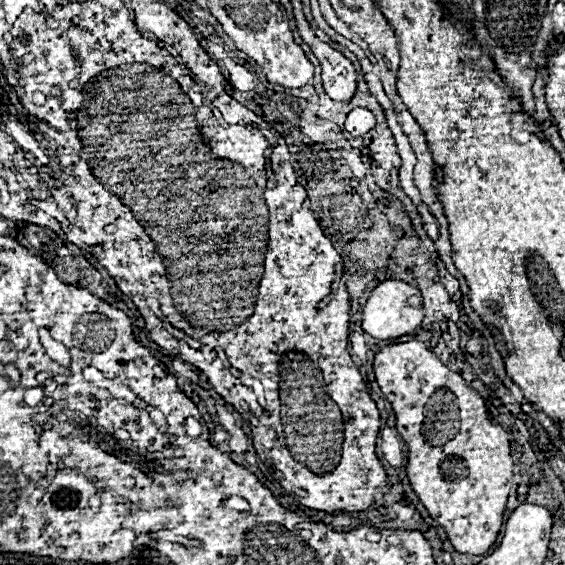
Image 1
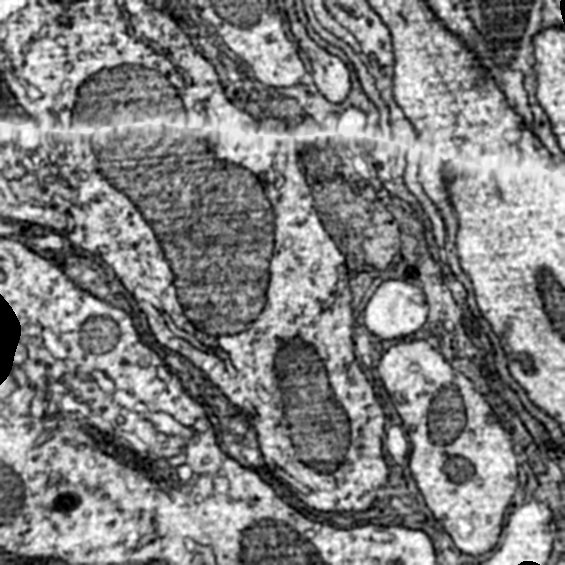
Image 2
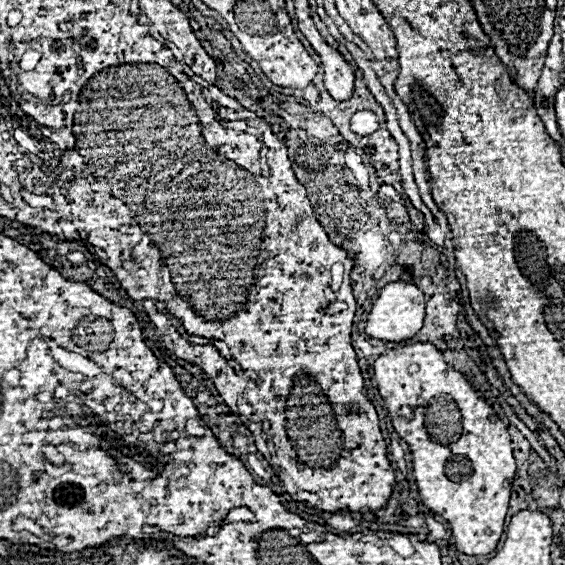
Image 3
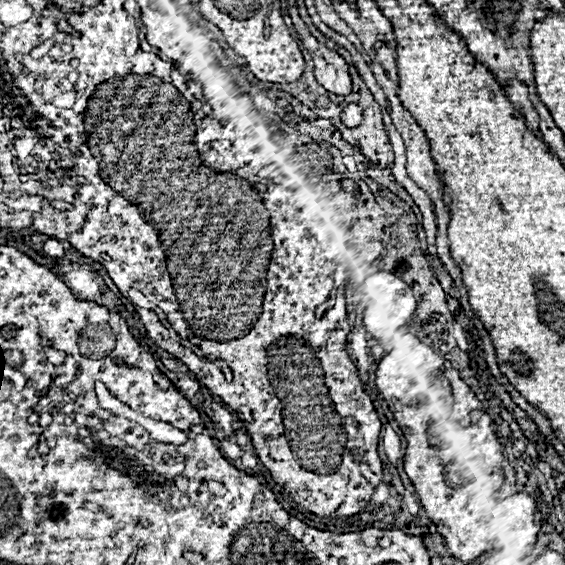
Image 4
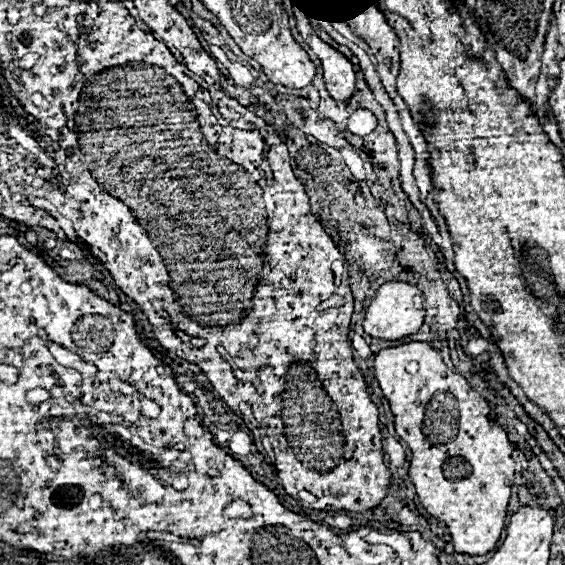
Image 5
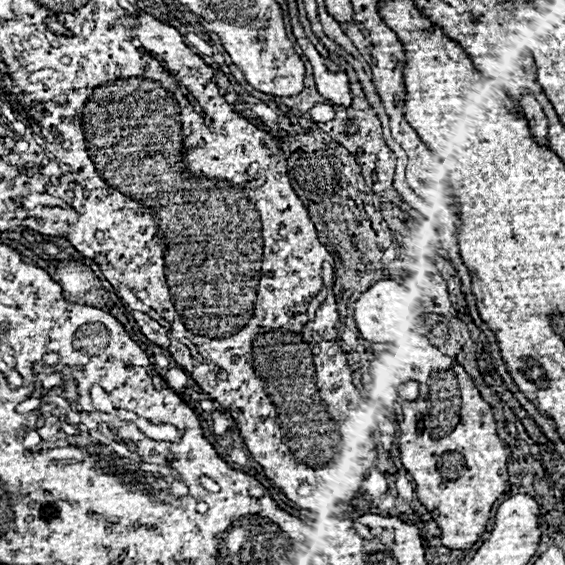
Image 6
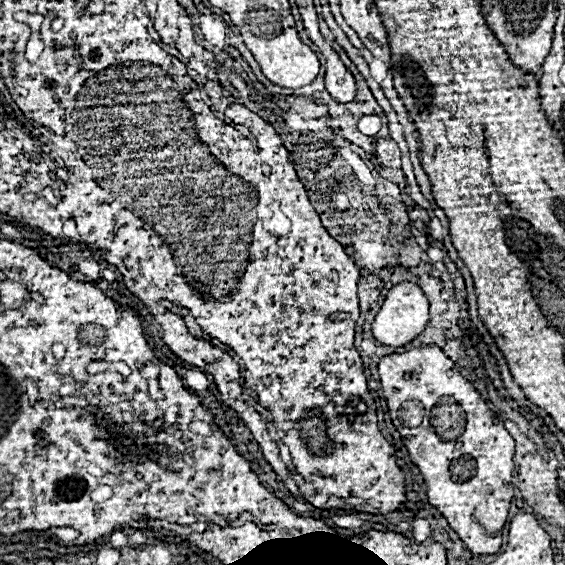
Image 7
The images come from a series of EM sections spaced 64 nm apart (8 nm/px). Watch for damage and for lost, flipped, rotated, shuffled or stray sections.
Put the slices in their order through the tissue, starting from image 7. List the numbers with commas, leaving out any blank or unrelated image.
7, 3, 5, 1, 2, 4, 6

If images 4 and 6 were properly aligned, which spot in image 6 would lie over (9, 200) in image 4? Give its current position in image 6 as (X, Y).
(3, 199)

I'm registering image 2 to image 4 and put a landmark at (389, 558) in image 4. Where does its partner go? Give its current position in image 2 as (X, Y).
(391, 553)

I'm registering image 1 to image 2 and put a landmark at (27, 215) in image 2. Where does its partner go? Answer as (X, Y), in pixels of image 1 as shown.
(21, 214)

